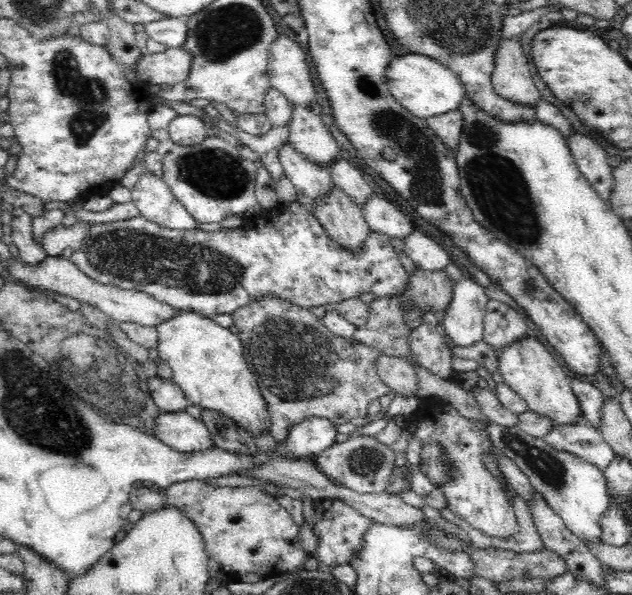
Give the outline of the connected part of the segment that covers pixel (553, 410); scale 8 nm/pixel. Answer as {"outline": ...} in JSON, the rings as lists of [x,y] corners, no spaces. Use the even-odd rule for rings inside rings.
{"outline":[[[528,336],[502,349],[500,353],[496,351],[499,360],[498,372],[502,375],[503,382],[527,402],[529,410],[547,416],[554,427],[582,421],[580,403],[570,386],[569,378],[544,344]]]}

